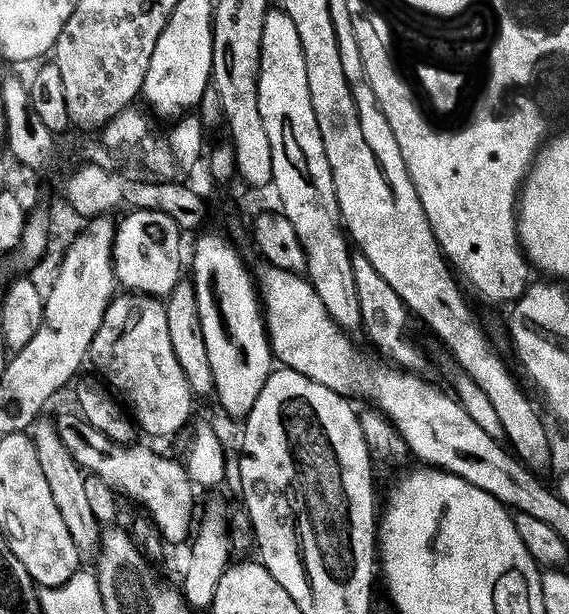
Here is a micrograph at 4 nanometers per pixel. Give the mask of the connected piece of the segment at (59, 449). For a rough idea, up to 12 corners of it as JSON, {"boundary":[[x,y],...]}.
{"boundary":[[54,421],[31,427],[55,506],[82,554],[96,553],[103,528],[91,514],[86,473]]}

